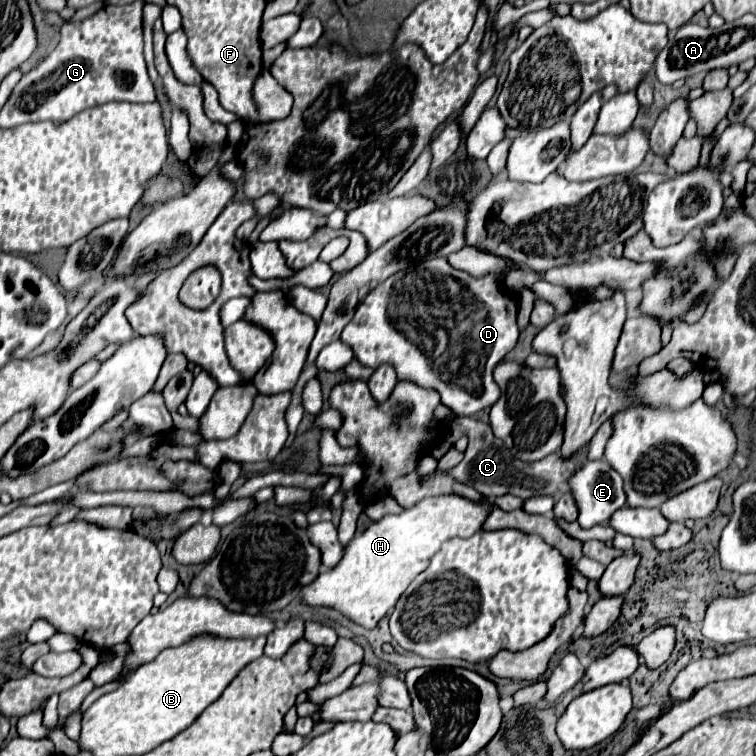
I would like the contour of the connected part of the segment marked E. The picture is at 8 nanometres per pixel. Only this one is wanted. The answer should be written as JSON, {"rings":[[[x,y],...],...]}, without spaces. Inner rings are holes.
{"rings":[[[595,460],[595,462],[587,462],[585,466],[581,466],[569,478],[569,486],[571,486],[571,492],[573,492],[575,502],[579,506],[577,522],[581,524],[581,528],[591,528],[597,524],[607,526],[613,512],[617,512],[619,508],[625,506],[623,480],[621,480],[621,476],[617,476],[617,472],[605,460]]]}

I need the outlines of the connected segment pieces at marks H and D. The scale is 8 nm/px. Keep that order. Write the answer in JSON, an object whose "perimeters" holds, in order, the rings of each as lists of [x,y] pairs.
{"perimeters":[[[[459,494],[429,496],[413,508],[395,516],[385,516],[373,522],[361,536],[355,536],[345,548],[343,560],[325,574],[319,574],[301,590],[301,600],[307,606],[327,606],[349,616],[353,622],[371,630],[395,606],[399,596],[421,574],[441,544],[449,538],[469,538],[483,528],[491,512],[489,502],[473,502]]],[[[433,258],[429,260],[429,268],[417,266],[413,270],[401,270],[389,276],[381,286],[373,288],[357,306],[351,322],[343,328],[341,340],[353,348],[353,354],[361,364],[371,368],[391,364],[399,380],[409,380],[421,388],[437,390],[441,402],[457,416],[473,416],[497,402],[501,390],[493,382],[491,362],[487,362],[489,358],[473,358],[471,368],[471,356],[503,356],[503,352],[509,352],[511,344],[517,344],[519,338],[517,310],[519,296],[513,300],[497,276],[473,278],[467,272],[453,268],[447,258]]]]}

